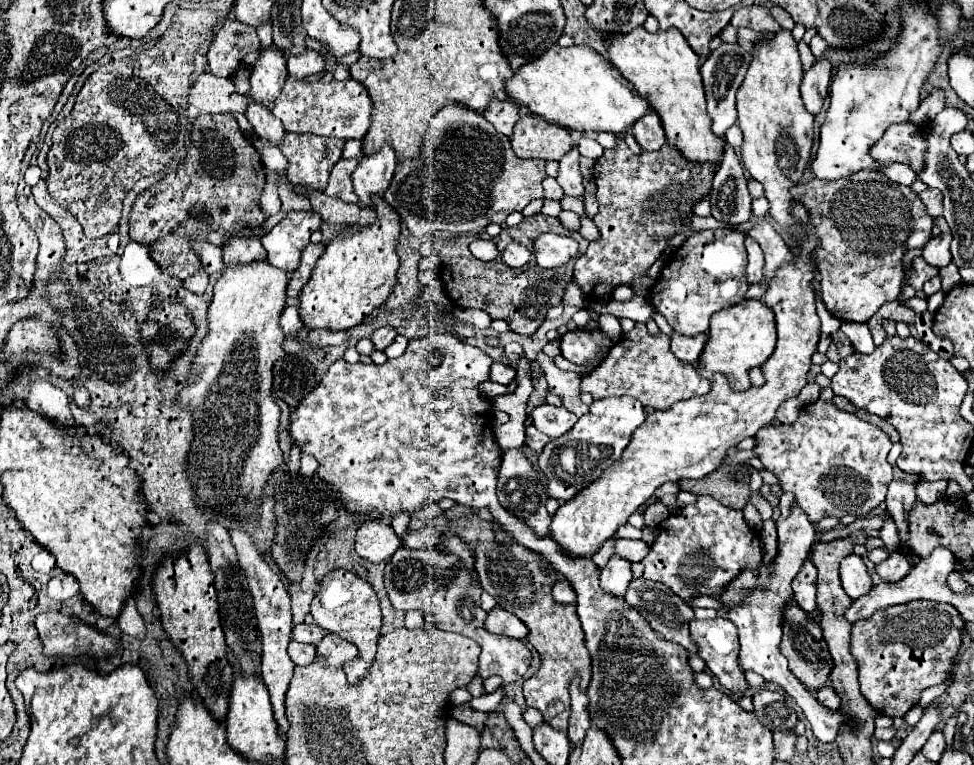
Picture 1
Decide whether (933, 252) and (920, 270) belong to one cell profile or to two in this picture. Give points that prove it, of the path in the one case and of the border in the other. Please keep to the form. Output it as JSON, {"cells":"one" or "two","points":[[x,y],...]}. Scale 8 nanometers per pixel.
{"cells":"two","points":[[922,256],[925,259],[925,262],[928,262],[931,266],[936,266],[940,269]]}

